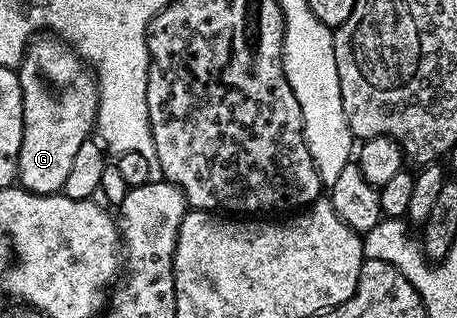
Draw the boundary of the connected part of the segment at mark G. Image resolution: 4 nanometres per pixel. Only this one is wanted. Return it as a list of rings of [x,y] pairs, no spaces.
[[[39,35],[28,44],[27,50],[23,52],[23,62],[17,67],[19,82],[21,83],[21,99],[23,100],[23,134],[21,135],[21,151],[19,152],[19,175],[18,184],[28,189],[31,193],[58,193],[62,190],[65,179],[69,175],[69,167],[73,163],[77,150],[81,143],[85,143],[92,136],[95,129],[95,116],[99,106],[99,83],[95,79],[94,72],[89,68],[86,61],[67,44],[61,37],[54,35]]]

